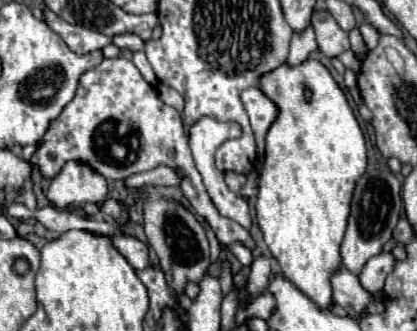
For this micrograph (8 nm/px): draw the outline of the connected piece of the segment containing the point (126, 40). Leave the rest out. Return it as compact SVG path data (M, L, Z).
M121 34L121 36L113 36L113 44L119 46L119 48L127 48L131 52L137 52L137 50L143 50L145 48L145 42L135 36L135 34Z

